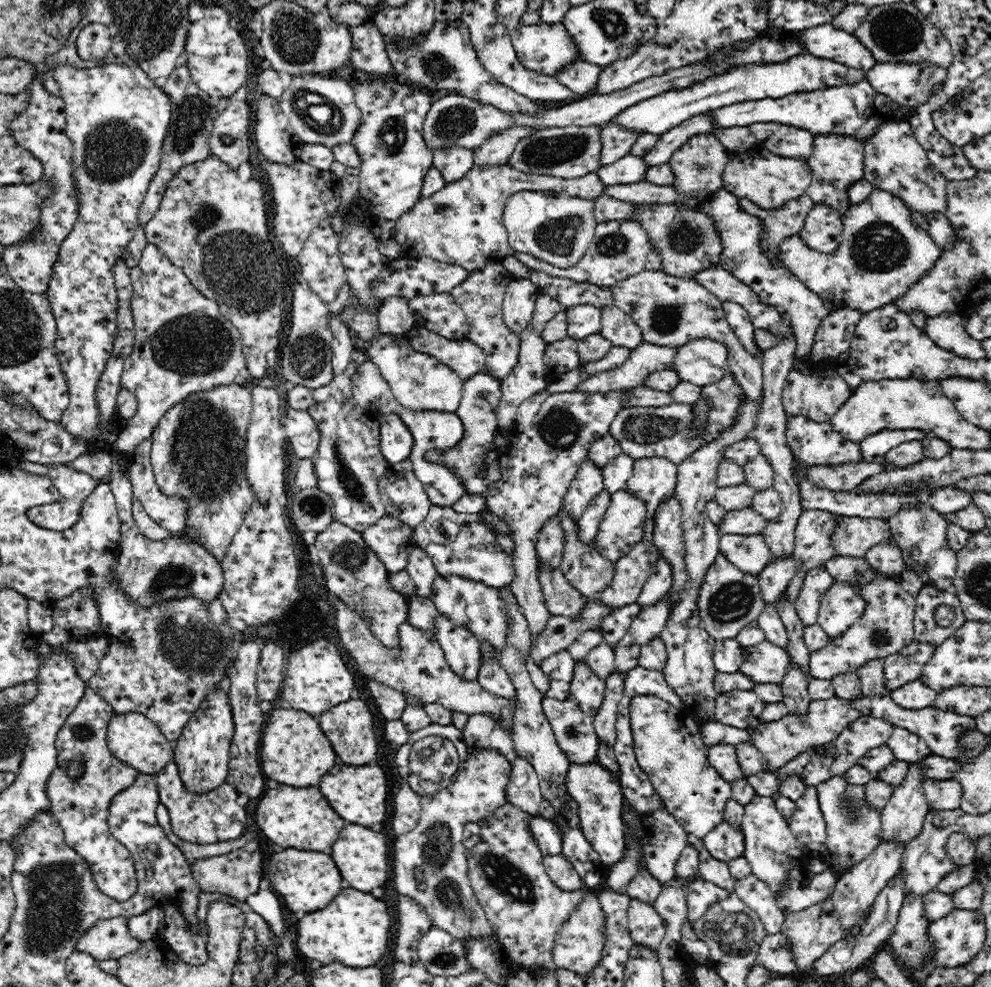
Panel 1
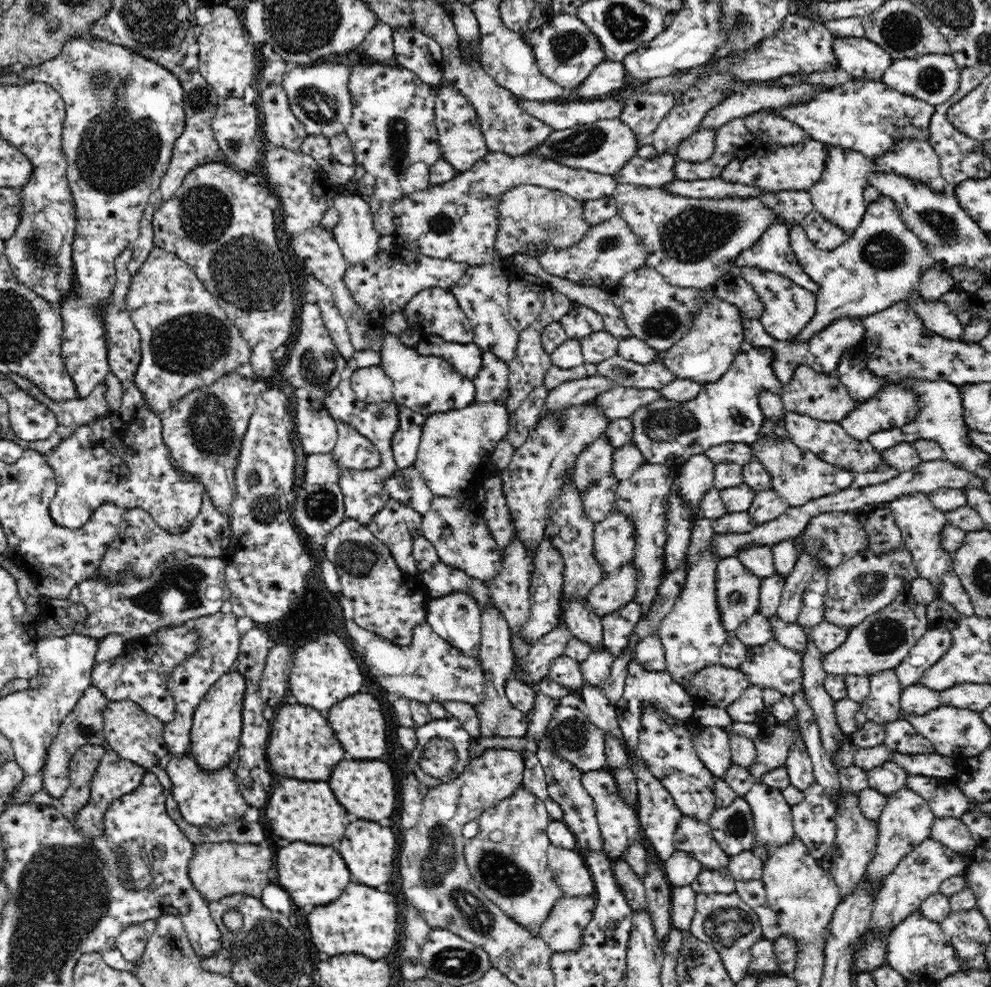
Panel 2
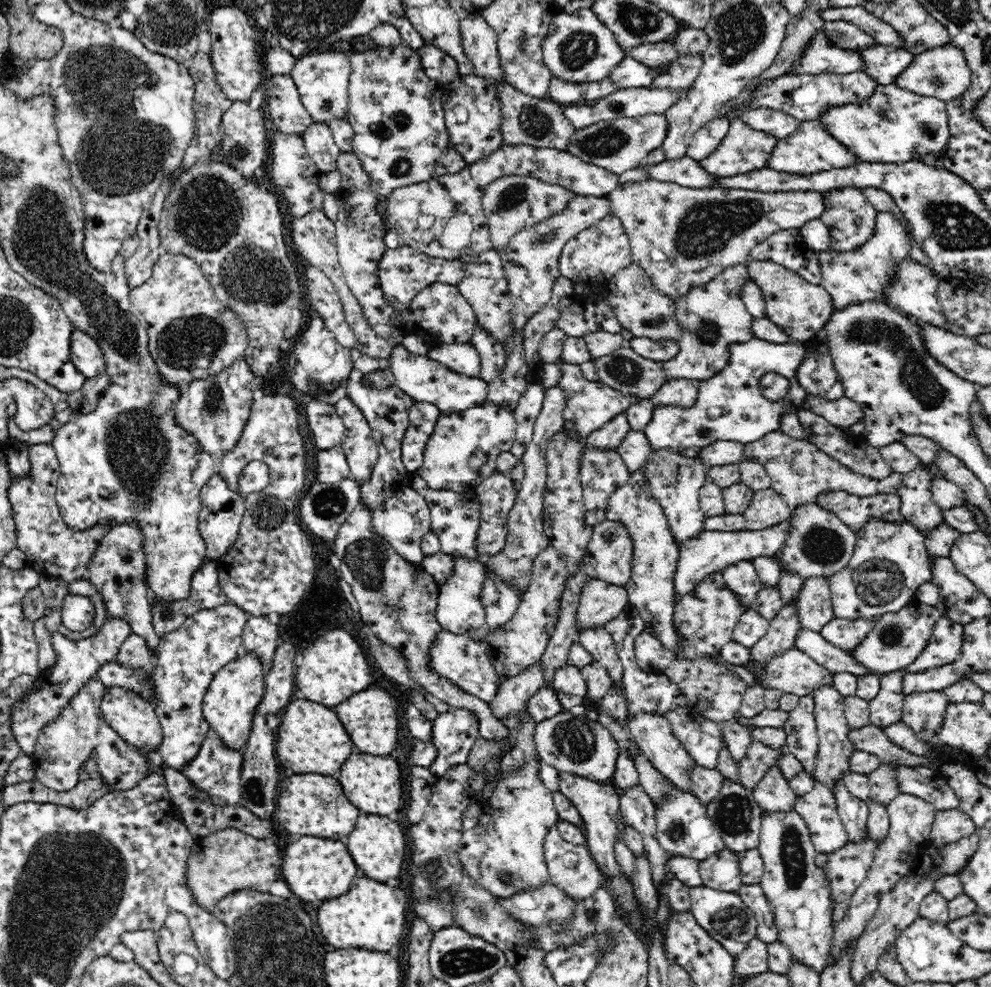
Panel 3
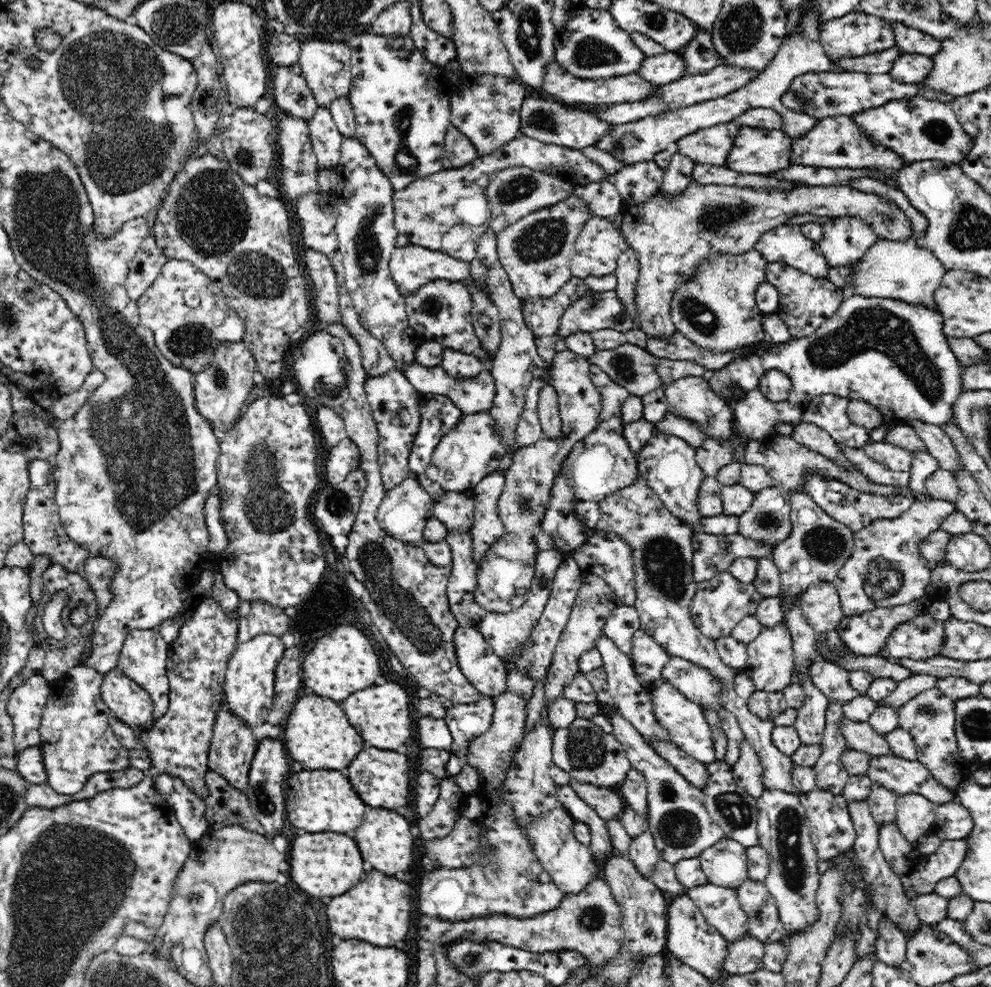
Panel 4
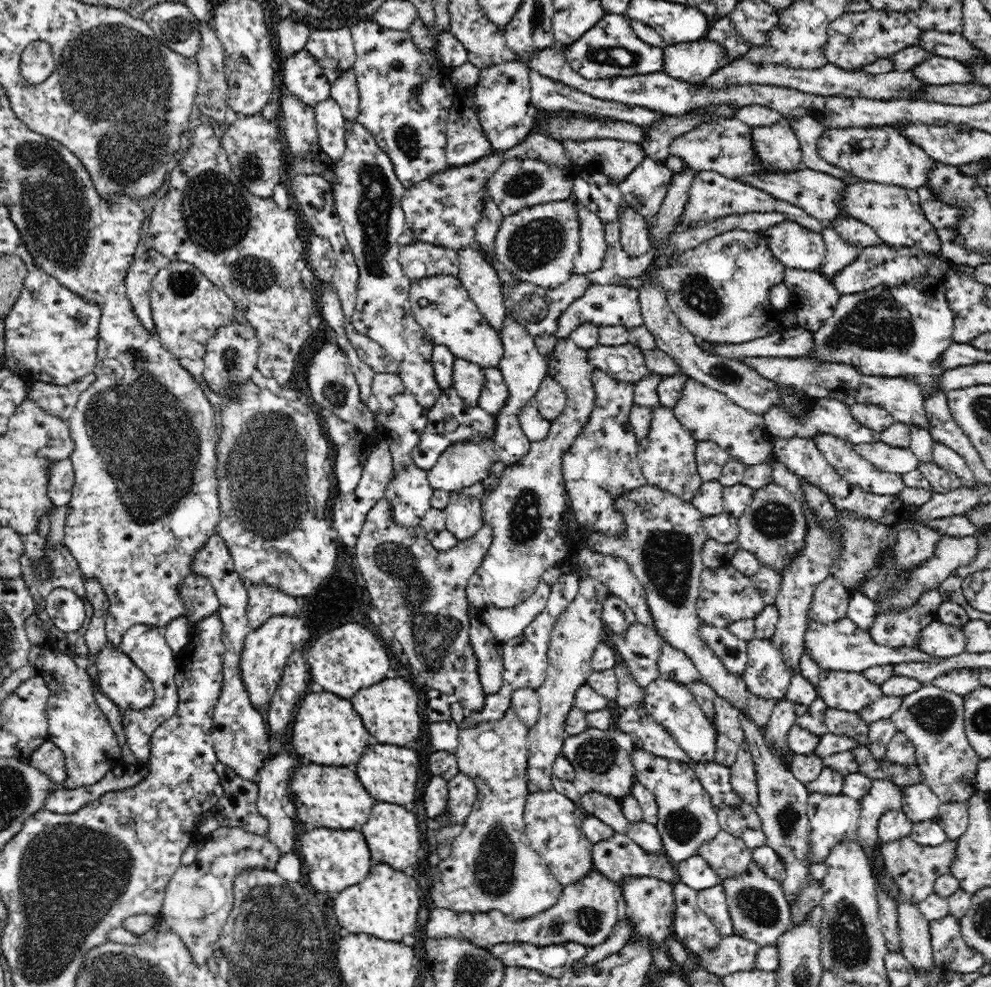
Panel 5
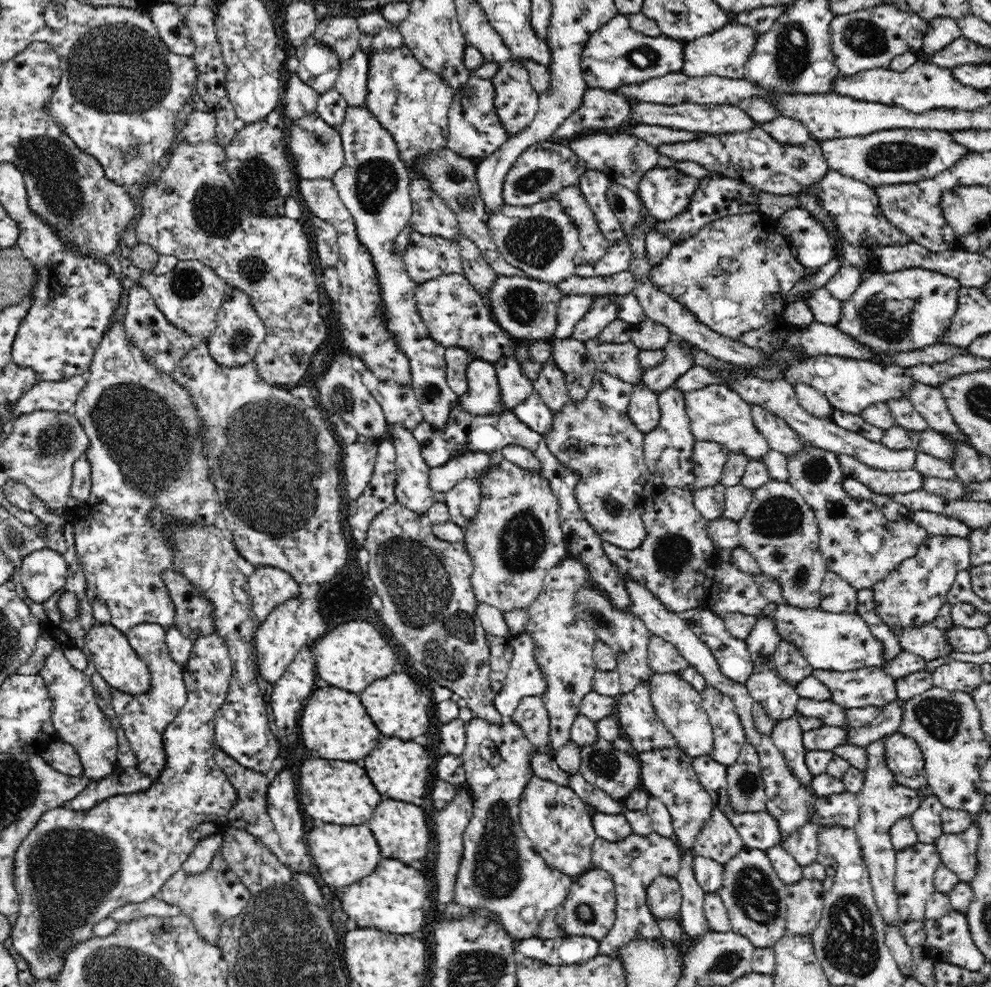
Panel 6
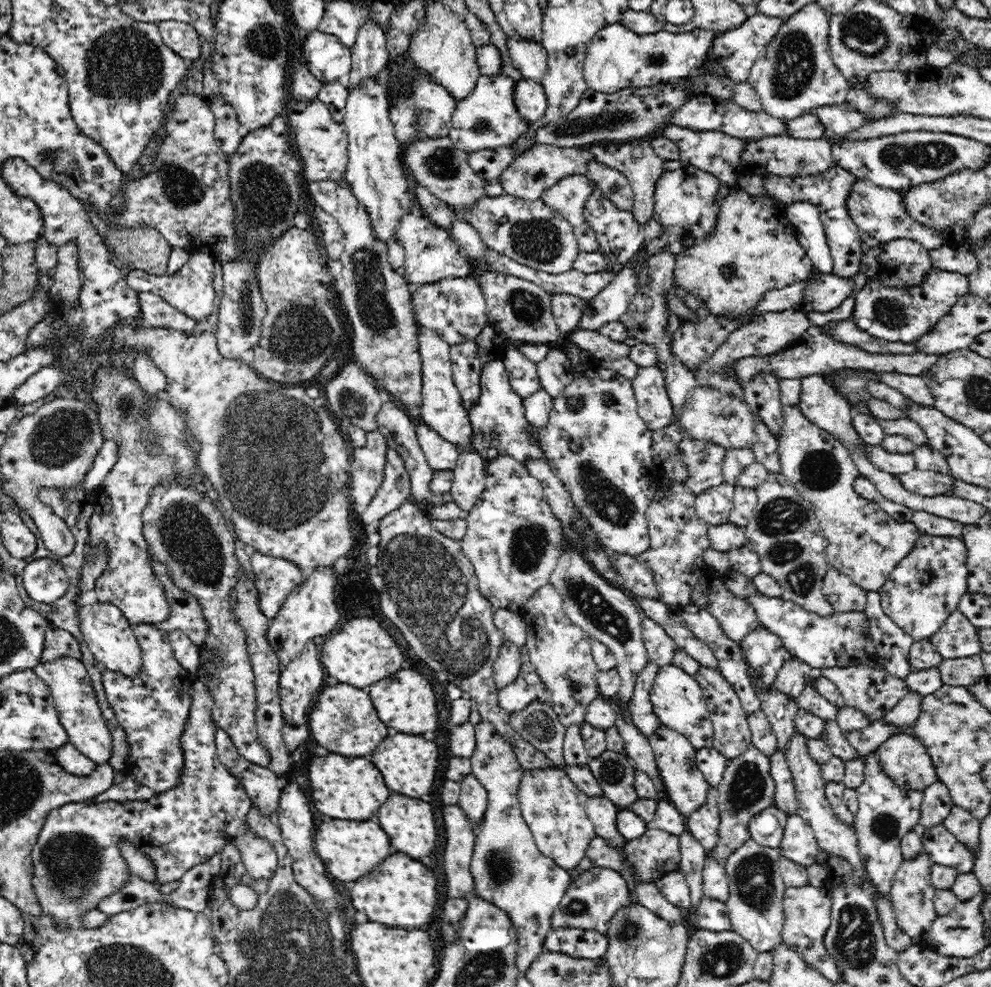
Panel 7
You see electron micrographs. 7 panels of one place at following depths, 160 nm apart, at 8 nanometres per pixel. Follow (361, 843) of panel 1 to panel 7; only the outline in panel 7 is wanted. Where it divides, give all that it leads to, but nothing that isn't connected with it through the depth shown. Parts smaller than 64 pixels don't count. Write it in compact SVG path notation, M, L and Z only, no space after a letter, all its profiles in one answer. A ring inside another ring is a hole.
M392 793L378 809L375 818L389 835L391 852L404 852L414 858L422 858L432 854L438 840L434 810L428 802L420 798L404 796L401 793Z

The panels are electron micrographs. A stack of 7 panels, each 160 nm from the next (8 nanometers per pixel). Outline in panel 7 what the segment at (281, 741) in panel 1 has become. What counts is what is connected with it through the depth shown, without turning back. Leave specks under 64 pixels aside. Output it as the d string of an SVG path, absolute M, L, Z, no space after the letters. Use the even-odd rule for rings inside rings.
M338 683L326 685L313 703L309 713L309 731L319 748L326 748L330 753L341 753L342 756L366 756L392 732L385 722L378 717L370 696L353 685Z

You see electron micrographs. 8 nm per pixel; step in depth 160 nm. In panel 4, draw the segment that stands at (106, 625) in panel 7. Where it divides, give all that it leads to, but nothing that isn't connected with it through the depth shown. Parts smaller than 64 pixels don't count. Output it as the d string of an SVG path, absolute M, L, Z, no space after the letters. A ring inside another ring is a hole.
M120 668L104 674L101 697L113 716L130 727L138 728L152 720L154 703L149 693Z

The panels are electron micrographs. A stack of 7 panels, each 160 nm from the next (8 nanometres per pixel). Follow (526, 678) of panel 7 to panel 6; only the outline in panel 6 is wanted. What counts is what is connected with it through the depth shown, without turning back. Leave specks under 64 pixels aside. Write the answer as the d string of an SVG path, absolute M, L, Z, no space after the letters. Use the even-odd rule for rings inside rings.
M526 632L510 637L514 650L513 662L503 688L494 695L493 703L506 720L513 716L520 700L528 696L544 694L546 680L535 664L535 643Z

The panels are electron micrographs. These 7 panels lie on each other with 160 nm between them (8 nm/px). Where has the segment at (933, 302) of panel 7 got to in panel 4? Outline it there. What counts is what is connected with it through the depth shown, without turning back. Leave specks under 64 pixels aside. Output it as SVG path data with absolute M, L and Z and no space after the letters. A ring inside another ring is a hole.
M850 293L846 294L838 311L820 325L810 336L791 338L783 343L762 341L758 347L747 355L738 356L720 370L708 374L709 387L725 400L726 404L732 405L736 411L740 433L746 433L752 440L760 440L773 434L774 426L780 422L795 424L799 413L806 408L808 402L814 396L821 394L835 394L841 397L848 396L852 400L869 401L876 404L877 408L884 413L884 426L869 431L869 442L884 441L888 428L894 428L896 424L910 425L912 420L928 422L944 428L944 424L955 424L954 411L951 405L962 389L962 366L954 356L950 341L944 331L945 318L937 306L929 308L923 304L909 304L890 298L865 297ZM768 370L779 370L792 380L790 396L782 402L772 402L760 394L760 377ZM732 382L740 384L745 392L744 400L731 402L726 398L725 388Z

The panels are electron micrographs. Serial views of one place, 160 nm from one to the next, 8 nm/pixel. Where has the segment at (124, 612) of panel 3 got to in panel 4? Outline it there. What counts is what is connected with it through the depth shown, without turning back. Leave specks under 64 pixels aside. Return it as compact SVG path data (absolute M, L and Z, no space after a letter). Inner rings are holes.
M88 557L82 568L83 577L91 584L90 588L96 595L98 601L99 612L102 612L105 608L108 608L108 604L111 602L111 592L108 585L110 584L111 574L114 568L109 559L106 558L93 558Z

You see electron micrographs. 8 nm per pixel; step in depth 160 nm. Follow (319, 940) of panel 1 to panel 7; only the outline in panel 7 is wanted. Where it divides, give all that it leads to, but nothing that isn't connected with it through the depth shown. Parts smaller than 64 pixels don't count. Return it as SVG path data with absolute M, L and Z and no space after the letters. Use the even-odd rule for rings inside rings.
M404 852L391 853L370 872L354 881L350 890L353 907L366 912L368 921L382 922L391 927L419 929L432 918L436 902L436 876L418 858Z

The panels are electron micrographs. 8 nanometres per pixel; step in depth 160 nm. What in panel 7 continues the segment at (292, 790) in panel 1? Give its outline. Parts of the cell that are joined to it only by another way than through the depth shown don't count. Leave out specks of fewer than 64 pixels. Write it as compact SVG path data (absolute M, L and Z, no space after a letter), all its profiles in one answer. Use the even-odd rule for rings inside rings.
M320 753L308 760L308 780L312 787L312 804L320 814L340 820L375 819L378 809L392 794L386 785L385 777L370 758L342 756L341 753L329 753L322 757Z

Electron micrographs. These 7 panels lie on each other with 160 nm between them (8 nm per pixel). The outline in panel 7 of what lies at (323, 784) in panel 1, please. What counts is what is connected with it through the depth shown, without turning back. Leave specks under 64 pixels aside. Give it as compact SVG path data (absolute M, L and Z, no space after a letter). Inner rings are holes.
M391 732L372 752L370 760L380 769L391 793L401 793L414 798L432 793L432 786L440 768L438 746L434 740L426 740L423 735L413 733Z

